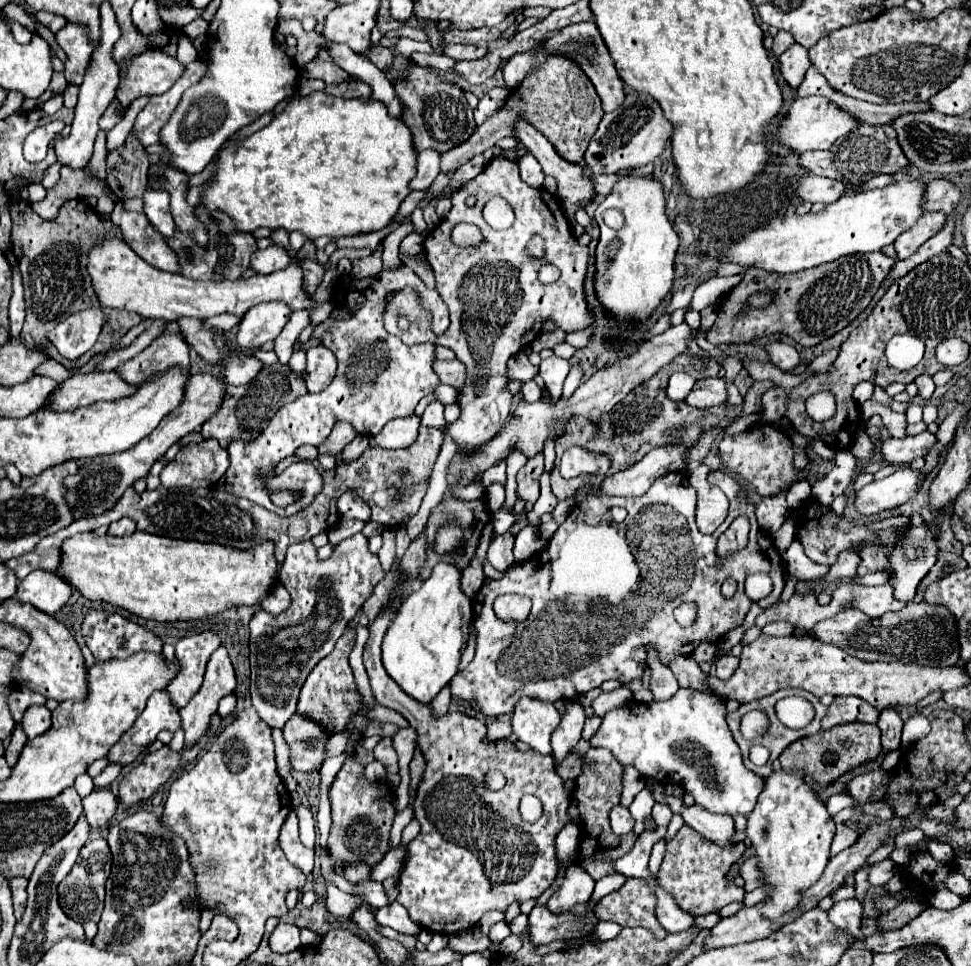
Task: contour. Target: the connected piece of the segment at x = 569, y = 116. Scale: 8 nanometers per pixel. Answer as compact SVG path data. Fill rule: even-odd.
M548 55L540 67L534 67L522 79L522 83L510 91L510 97L504 103L504 107L496 111L492 117L488 117L474 131L468 143L462 143L462 147L454 147L452 151L440 155L442 173L456 171L474 155L480 155L486 149L494 147L499 139L516 137L516 119L524 119L532 123L532 127L536 127L554 145L556 153L562 159L570 163L582 163L584 151L588 147L588 139L592 139L602 119L602 105L594 85L586 77L586 73L574 65L572 59L564 55Z

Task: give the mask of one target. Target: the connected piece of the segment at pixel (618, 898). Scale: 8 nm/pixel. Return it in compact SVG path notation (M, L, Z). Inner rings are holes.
M628 879L622 889L600 899L596 913L602 921L614 921L620 927L644 927L656 939L664 939L666 931L654 917L656 897L644 879Z

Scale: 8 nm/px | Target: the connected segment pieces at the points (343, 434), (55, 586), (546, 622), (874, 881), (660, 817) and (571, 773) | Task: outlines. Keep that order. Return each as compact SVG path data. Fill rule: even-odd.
M338 421L322 445L317 447L319 455L338 455L356 435L358 431L348 421Z
M32 571L24 581L18 583L16 601L32 603L38 611L54 615L72 595L72 587L56 573Z
M712 471L708 475L708 481L712 485L718 485L728 495L728 501L730 501L730 513L728 513L726 521L712 535L702 535L694 523L696 493L688 481L688 475L686 473L668 473L664 477L658 477L652 483L652 487L640 497L612 497L612 499L608 495L604 495L604 499L602 499L602 495L584 497L568 513L566 521L558 527L558 531L550 539L548 549L554 553L554 557L540 555L540 559L516 563L506 571L506 575L502 579L488 581L488 577L486 577L480 591L472 599L474 619L476 619L474 625L478 631L476 655L474 655L472 663L460 675L456 675L456 679L452 679L452 683L450 683L452 697L468 701L482 715L500 717L504 713L510 713L512 707L516 705L516 699L520 699L524 695L554 703L560 699L580 697L582 693L586 693L594 687L600 687L608 679L620 679L620 683L638 679L646 669L644 667L644 643L656 643L656 647L660 647L660 659L664 659L664 663L668 663L676 655L692 653L692 649L704 641L718 643L730 629L740 627L744 623L746 613L752 607L752 601L744 595L744 579L752 573L768 573L770 579L774 581L772 593L760 601L760 607L766 609L766 607L772 607L774 603L778 603L780 593L784 589L784 571L782 571L782 563L778 567L780 555L778 555L778 549L776 549L772 537L766 535L756 523L754 505L742 491L742 485L732 475L722 473L722 471ZM614 505L626 507L626 511L628 511L626 525L606 523L604 511L610 511L610 507L614 507ZM738 515L748 515L748 519L752 523L750 541L748 541L748 547L744 547L742 551L728 555L728 559L724 559L724 565L722 565L720 557L716 553L716 541L726 531L726 525L730 525L732 519ZM596 535L600 539L600 543L596 543L596 553L600 553L600 559L610 559L610 563L614 565L612 567L614 571L608 573L608 577L606 577L606 571L602 573L602 577L596 577L596 573L594 573L594 579L592 579L592 577L588 577L588 567L580 567L580 561L594 559L594 557L590 557L592 547L588 547L588 545L592 545L592 541L596 541ZM702 557L716 559L712 563L712 567L708 563L708 571L712 569L708 583L702 579L702 575L706 571L706 565L702 565ZM726 577L734 577L738 583L732 603L724 603L726 597L720 593L720 587ZM504 593L520 593L520 595L528 595L532 599L532 611L524 621L504 623L502 619L498 619L494 615L492 603L496 601L496 597L500 597ZM686 601L694 601L698 605L698 617L692 627L682 629L674 621L672 611L680 603L686 603Z
M887 858L870 868L868 874L869 883L872 886L884 885L894 876L895 872L894 862Z
M656 803L654 809L652 809L652 817L654 817L654 821L656 821L658 825L668 825L668 823L670 823L670 817L672 817L672 811L670 811L668 805Z
M572 751L562 763L556 763L554 769L556 769L556 773L558 773L562 779L574 781L574 779L580 775L580 771L582 771L582 759L584 759L582 753Z

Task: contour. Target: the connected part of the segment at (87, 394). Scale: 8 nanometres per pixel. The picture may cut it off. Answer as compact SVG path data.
M116 371L110 373L84 373L74 375L60 383L48 407L72 411L98 401L116 401L136 393L136 385L126 383Z

